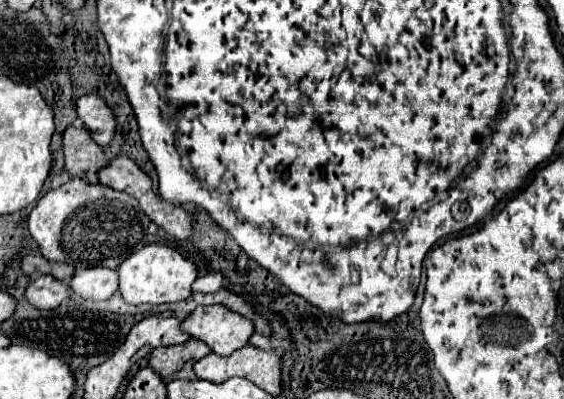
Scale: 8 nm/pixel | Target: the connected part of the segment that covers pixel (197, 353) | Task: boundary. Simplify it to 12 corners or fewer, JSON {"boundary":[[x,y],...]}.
{"boundary":[[198,338],[154,348],[150,368],[164,380],[198,380],[194,364],[212,348]]}

